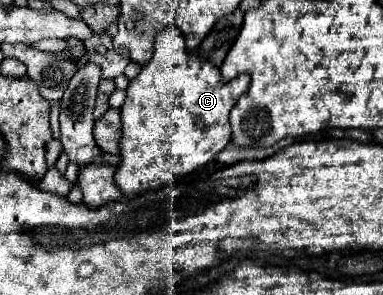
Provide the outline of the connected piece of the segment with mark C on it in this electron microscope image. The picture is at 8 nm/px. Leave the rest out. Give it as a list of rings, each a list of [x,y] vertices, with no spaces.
[[[169,26],[159,32],[155,38],[153,58],[143,66],[137,78],[133,78],[127,86],[127,98],[121,106],[121,122],[123,122],[123,138],[121,138],[121,166],[115,174],[115,184],[125,194],[139,194],[158,189],[161,185],[169,185],[176,180],[205,166],[219,154],[227,142],[231,140],[229,112],[235,106],[237,98],[249,88],[249,76],[239,74],[231,82],[221,80],[219,68],[215,68],[209,60],[187,52],[183,34],[179,28]]]

